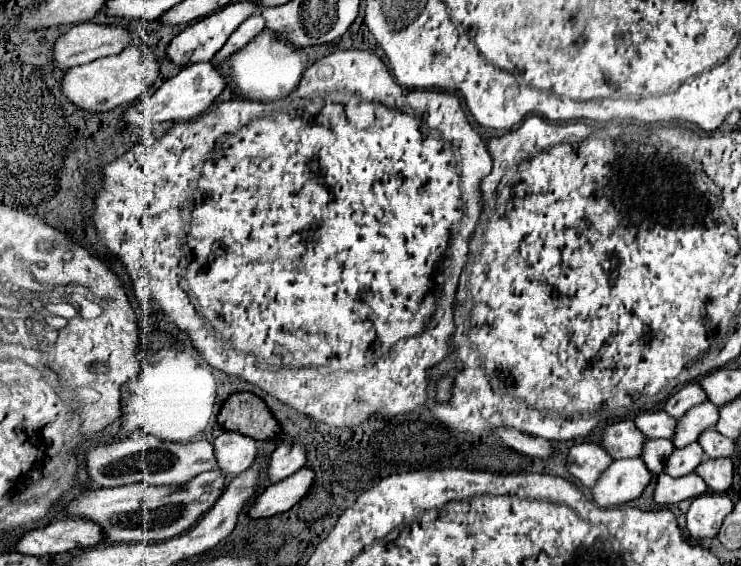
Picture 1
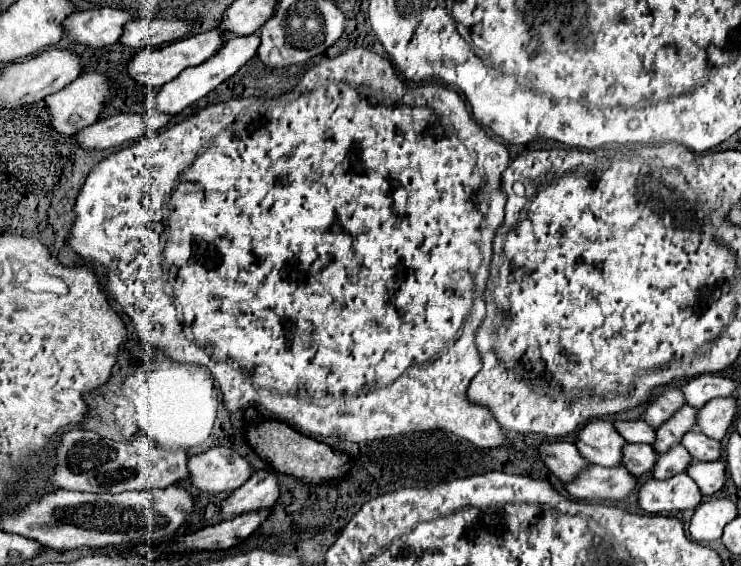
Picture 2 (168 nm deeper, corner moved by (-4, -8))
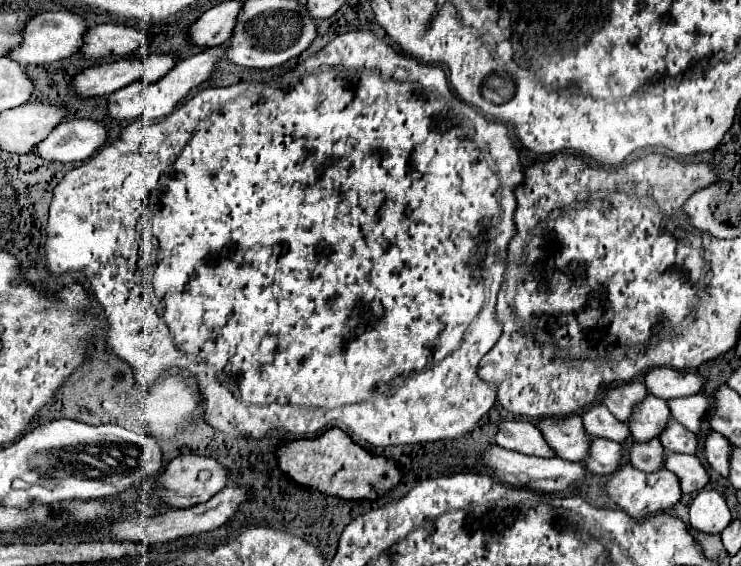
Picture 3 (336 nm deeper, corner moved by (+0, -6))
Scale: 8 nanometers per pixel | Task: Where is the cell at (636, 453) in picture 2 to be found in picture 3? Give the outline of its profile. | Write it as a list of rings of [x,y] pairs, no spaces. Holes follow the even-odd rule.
[[[592,438],[590,454],[586,460],[582,460],[582,466],[592,474],[608,476],[620,466],[620,458],[622,458],[622,446],[618,442],[606,438]]]

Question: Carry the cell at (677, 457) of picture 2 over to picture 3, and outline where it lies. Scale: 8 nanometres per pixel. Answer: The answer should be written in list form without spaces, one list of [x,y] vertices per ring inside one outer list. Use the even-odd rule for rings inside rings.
[[[658,438],[650,442],[634,442],[630,448],[630,464],[642,472],[654,472],[662,468],[664,462],[664,448]]]

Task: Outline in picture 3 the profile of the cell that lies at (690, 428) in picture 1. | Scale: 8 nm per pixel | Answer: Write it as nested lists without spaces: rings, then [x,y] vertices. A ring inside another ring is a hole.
[[[646,396],[638,406],[634,406],[634,414],[628,418],[630,434],[638,442],[646,442],[656,438],[668,424],[670,410],[662,398]]]

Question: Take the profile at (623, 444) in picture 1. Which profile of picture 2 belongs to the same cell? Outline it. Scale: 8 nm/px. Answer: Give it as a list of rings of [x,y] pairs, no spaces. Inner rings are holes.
[[[590,420],[578,434],[576,446],[580,454],[598,466],[622,466],[622,452],[626,440],[618,436],[612,420]]]

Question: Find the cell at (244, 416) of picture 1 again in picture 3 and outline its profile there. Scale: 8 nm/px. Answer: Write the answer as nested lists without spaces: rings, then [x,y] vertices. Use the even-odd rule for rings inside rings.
[[[332,428],[314,440],[294,440],[284,444],[278,450],[278,464],[280,470],[294,478],[298,484],[344,500],[382,498],[386,492],[398,488],[402,480],[402,470],[396,466],[394,460],[372,456],[370,452],[354,444],[350,436],[338,428]]]

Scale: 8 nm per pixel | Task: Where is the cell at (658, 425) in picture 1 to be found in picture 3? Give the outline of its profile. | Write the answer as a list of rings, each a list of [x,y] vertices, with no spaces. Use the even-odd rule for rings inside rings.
[[[592,404],[582,414],[582,424],[590,436],[608,438],[614,442],[624,442],[630,436],[630,428],[626,422],[618,422],[602,404]]]

